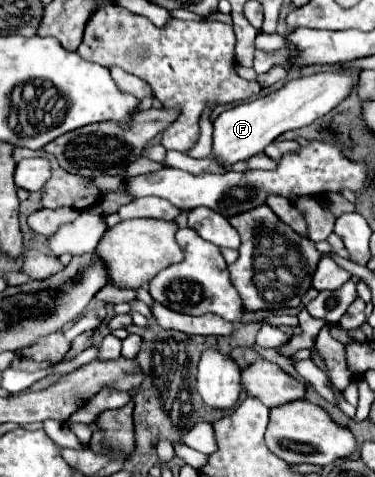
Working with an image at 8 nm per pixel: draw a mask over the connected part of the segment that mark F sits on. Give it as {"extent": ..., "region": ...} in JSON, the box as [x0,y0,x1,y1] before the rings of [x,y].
{"extent":[211,68,359,166],"region":[[[345,68],[339,72],[319,72],[313,76],[297,78],[263,98],[255,98],[253,102],[239,104],[231,110],[221,112],[213,122],[211,158],[219,166],[231,166],[239,160],[249,160],[251,156],[261,154],[265,146],[269,146],[279,134],[313,124],[317,118],[325,116],[349,96],[355,74],[359,74],[359,70]]]}

